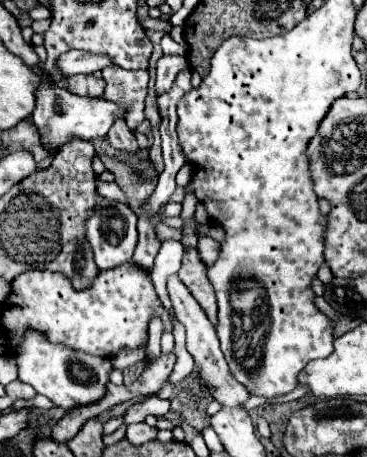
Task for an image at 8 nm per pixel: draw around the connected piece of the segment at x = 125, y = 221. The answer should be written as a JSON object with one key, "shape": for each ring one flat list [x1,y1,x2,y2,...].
{"shape":[[100,198,98,200,98,206,96,210,92,212,92,216,88,218,88,242,92,244,92,250,94,250,94,260,96,260,96,266,98,270,108,270,108,268,116,268,124,262,130,262,132,258,132,252,136,248,136,238,138,238,138,232,136,232,136,214,124,206,124,204,118,204,118,202,110,202,106,198]]}

